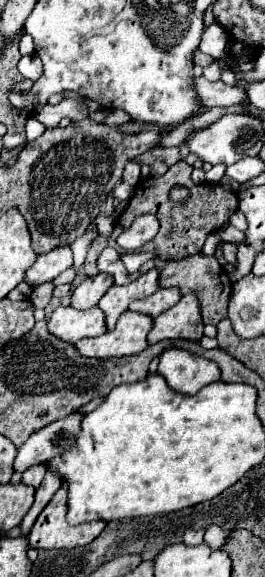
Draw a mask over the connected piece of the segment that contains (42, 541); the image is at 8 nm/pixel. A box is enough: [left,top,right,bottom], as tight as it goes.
[30,485,106,549]

